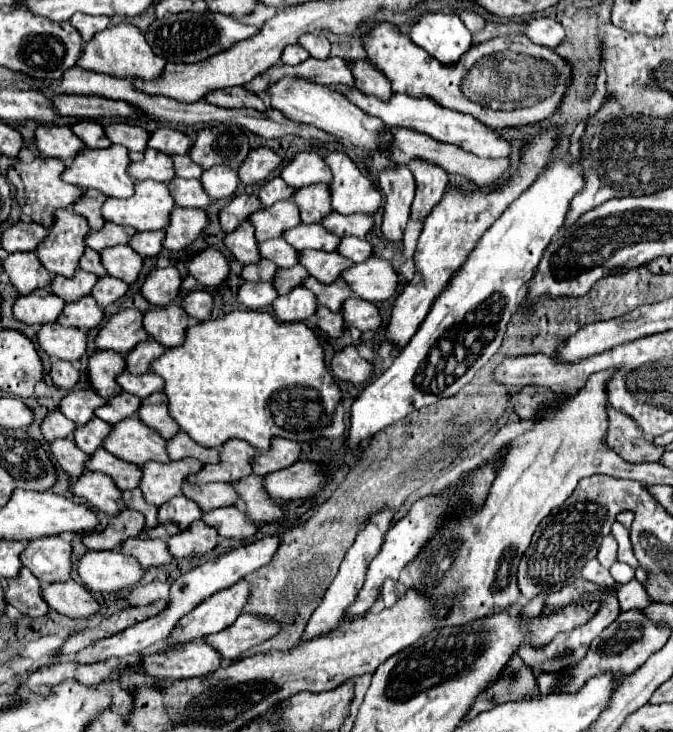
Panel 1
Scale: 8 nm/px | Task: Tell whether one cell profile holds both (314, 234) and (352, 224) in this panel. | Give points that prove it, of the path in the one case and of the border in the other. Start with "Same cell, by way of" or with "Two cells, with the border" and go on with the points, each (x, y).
Two cells, with the border (320, 223), (323, 227), (325, 227), (325, 229), (327, 229), (327, 231), (330, 231), (331, 233), (333, 233), (333, 235), (338, 235), (340, 238)

